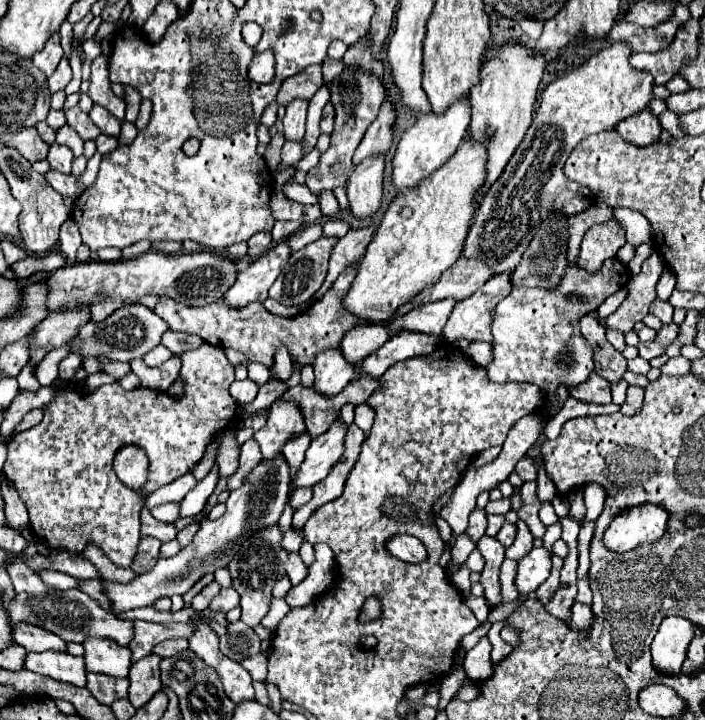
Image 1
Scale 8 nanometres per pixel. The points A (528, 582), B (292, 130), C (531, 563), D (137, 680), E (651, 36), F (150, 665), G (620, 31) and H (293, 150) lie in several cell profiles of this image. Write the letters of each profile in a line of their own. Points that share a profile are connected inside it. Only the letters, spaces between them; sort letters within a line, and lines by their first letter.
A C
B
D F
E G
H

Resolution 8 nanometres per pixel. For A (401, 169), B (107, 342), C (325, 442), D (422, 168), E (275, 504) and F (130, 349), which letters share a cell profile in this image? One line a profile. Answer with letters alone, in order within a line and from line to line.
A D
B F
C
E

